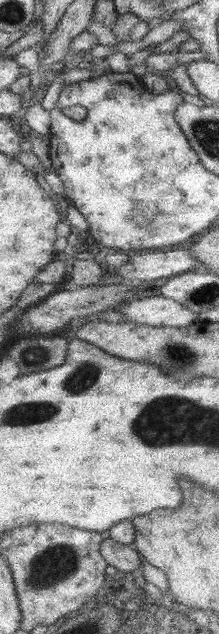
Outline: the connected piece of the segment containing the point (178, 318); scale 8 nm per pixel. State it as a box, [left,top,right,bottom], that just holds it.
[115,295,200,327]

